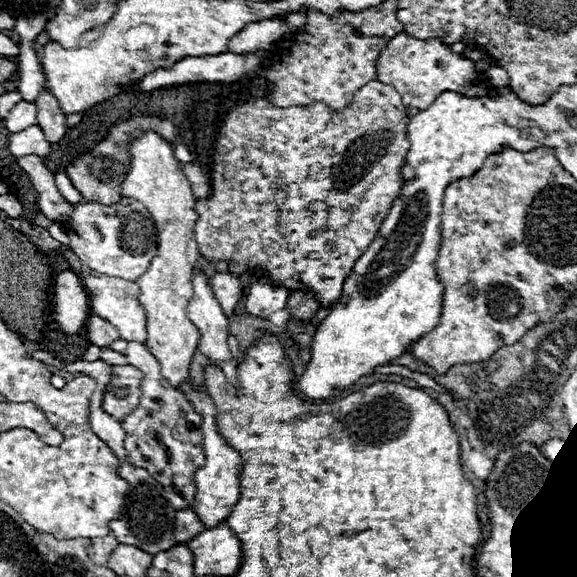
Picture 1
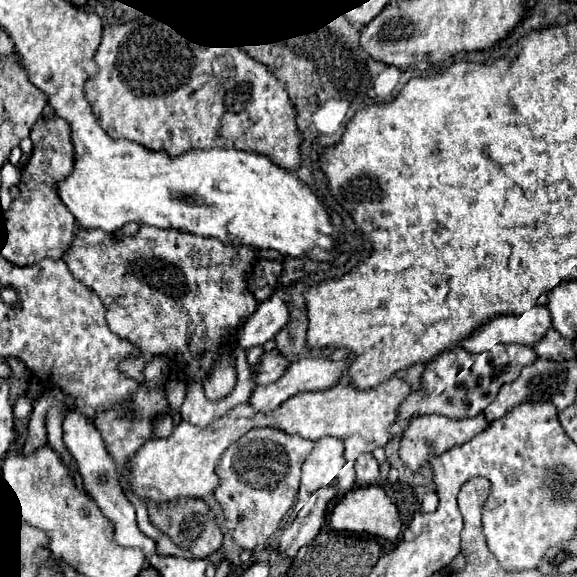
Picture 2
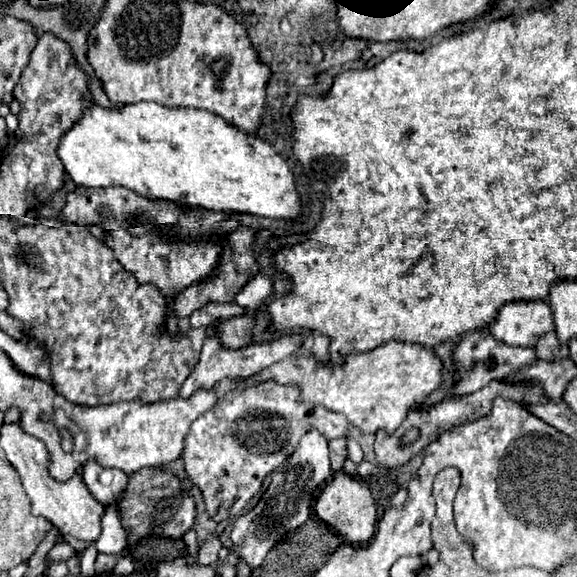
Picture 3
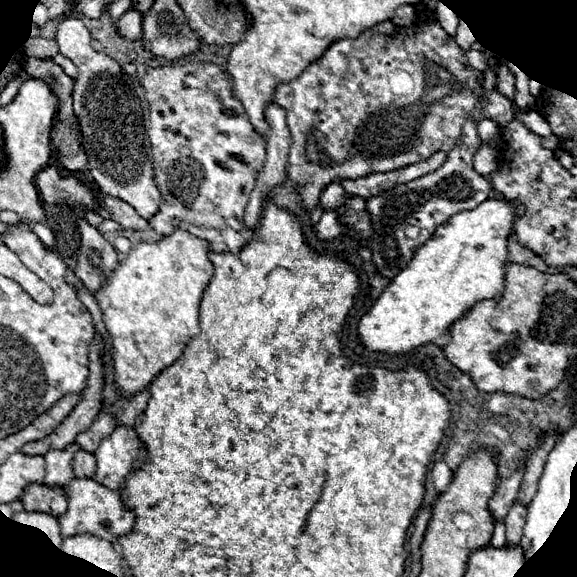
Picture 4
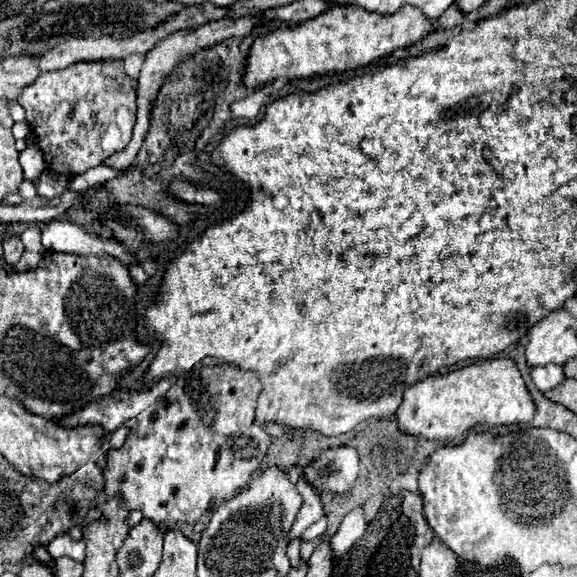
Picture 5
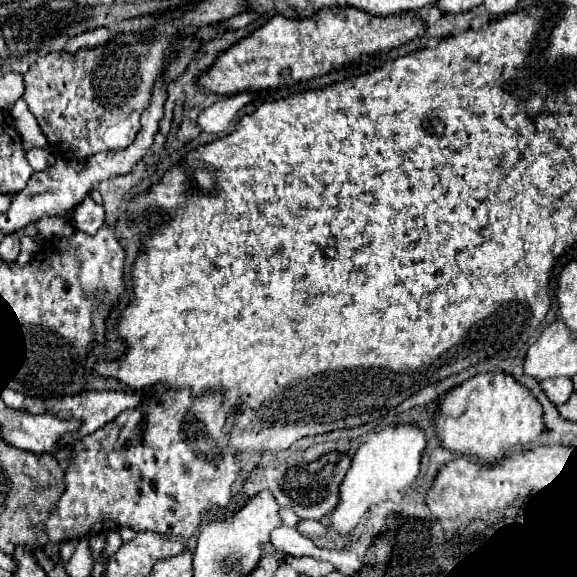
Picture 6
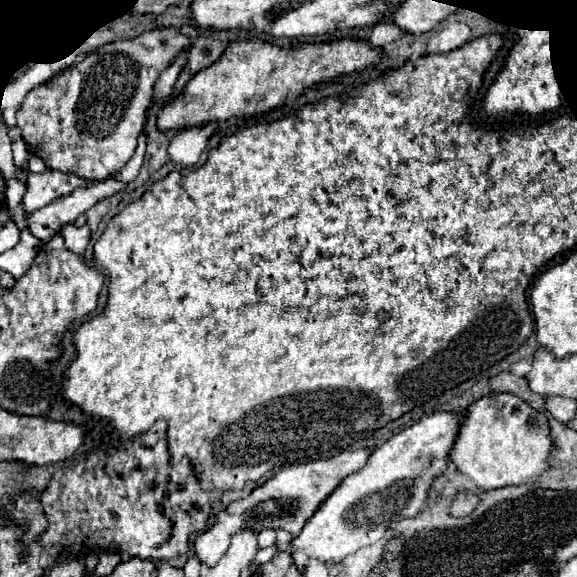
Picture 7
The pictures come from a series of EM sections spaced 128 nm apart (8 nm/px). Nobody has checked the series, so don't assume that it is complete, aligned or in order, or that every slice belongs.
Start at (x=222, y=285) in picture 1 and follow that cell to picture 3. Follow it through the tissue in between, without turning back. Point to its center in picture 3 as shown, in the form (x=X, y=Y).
(x=234, y=332)

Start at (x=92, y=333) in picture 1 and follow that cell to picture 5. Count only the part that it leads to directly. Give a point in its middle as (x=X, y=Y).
(x=312, y=508)

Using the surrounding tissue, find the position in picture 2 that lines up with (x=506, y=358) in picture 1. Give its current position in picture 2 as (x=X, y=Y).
(x=297, y=74)

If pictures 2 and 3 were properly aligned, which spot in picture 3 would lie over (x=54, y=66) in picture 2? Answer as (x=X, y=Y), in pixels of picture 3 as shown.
(x=48, y=17)

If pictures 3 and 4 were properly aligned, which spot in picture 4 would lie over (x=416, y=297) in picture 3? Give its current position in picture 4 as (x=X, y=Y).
(x=216, y=379)

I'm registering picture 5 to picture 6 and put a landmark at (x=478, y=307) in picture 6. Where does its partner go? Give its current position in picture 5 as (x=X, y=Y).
(x=485, y=298)

